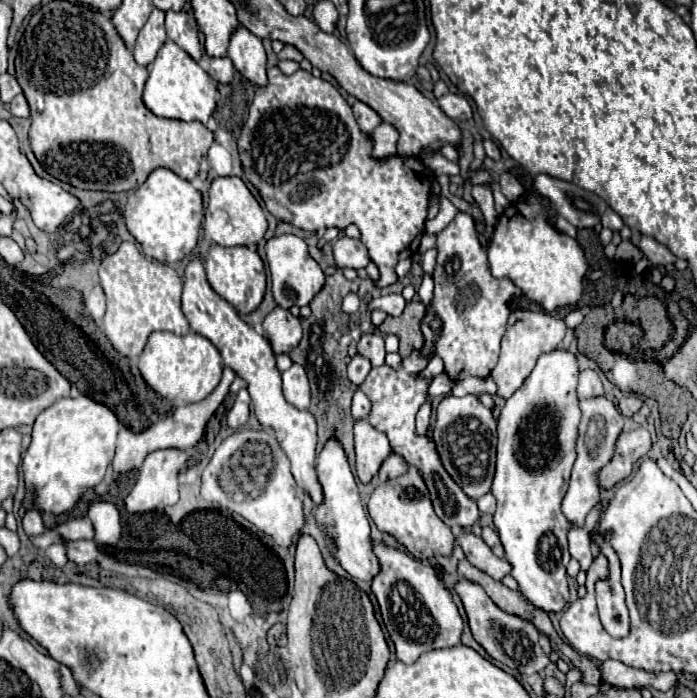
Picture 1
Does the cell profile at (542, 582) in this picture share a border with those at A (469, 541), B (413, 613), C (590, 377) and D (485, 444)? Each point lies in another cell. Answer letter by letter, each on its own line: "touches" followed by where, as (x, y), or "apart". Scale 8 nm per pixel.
A: touches (510, 564)
B: apart
C: touches (577, 385)
D: touches (495, 445)

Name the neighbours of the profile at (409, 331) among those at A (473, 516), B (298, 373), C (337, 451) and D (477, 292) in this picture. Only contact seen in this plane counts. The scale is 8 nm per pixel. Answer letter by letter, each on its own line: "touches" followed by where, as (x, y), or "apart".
A: touches (411, 353)
B: apart
C: apart
D: touches (420, 329)

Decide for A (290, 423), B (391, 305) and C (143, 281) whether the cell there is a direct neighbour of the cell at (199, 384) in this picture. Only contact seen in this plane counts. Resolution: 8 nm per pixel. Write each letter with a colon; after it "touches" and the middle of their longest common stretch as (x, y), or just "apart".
A: touches (212, 345)
B: apart
C: touches (151, 333)

